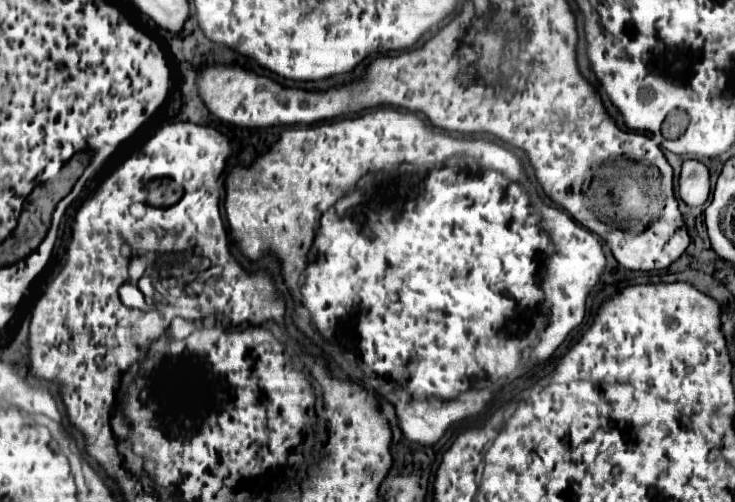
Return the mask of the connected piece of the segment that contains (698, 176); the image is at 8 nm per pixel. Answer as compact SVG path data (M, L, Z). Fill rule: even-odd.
M694 158L684 160L680 174L680 198L688 206L700 206L710 194L710 170Z

